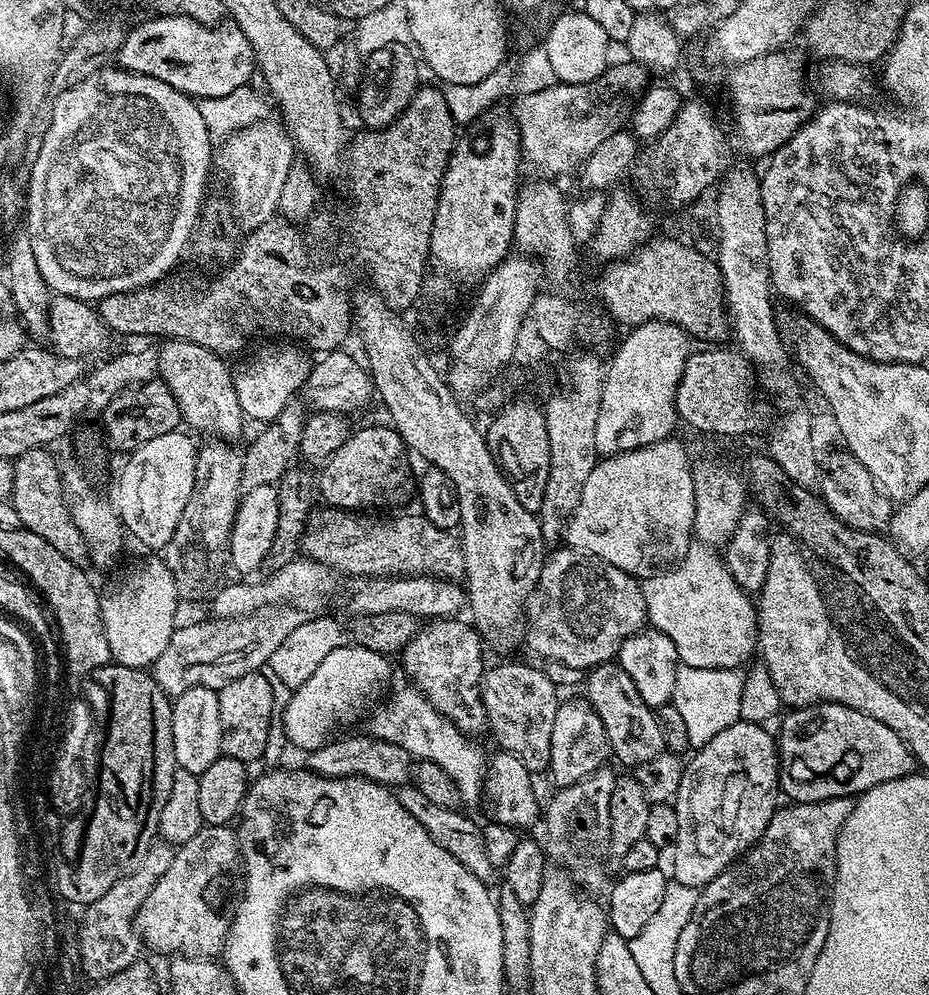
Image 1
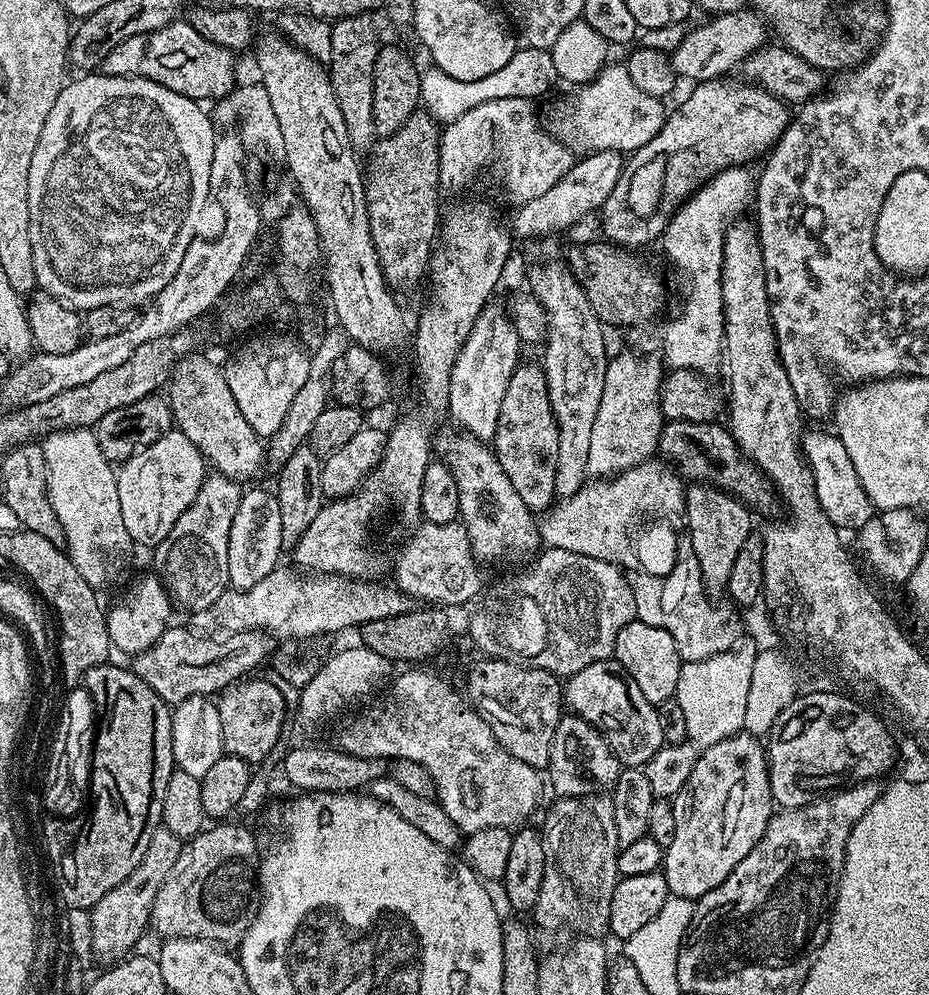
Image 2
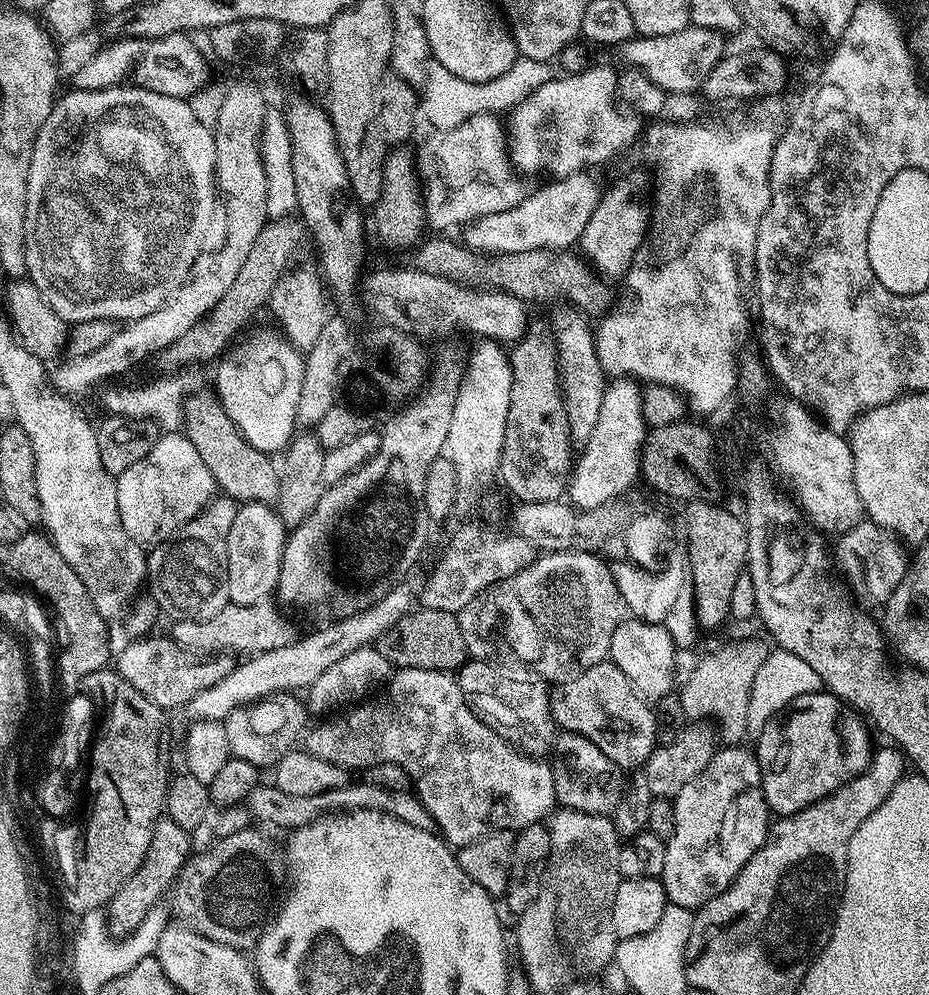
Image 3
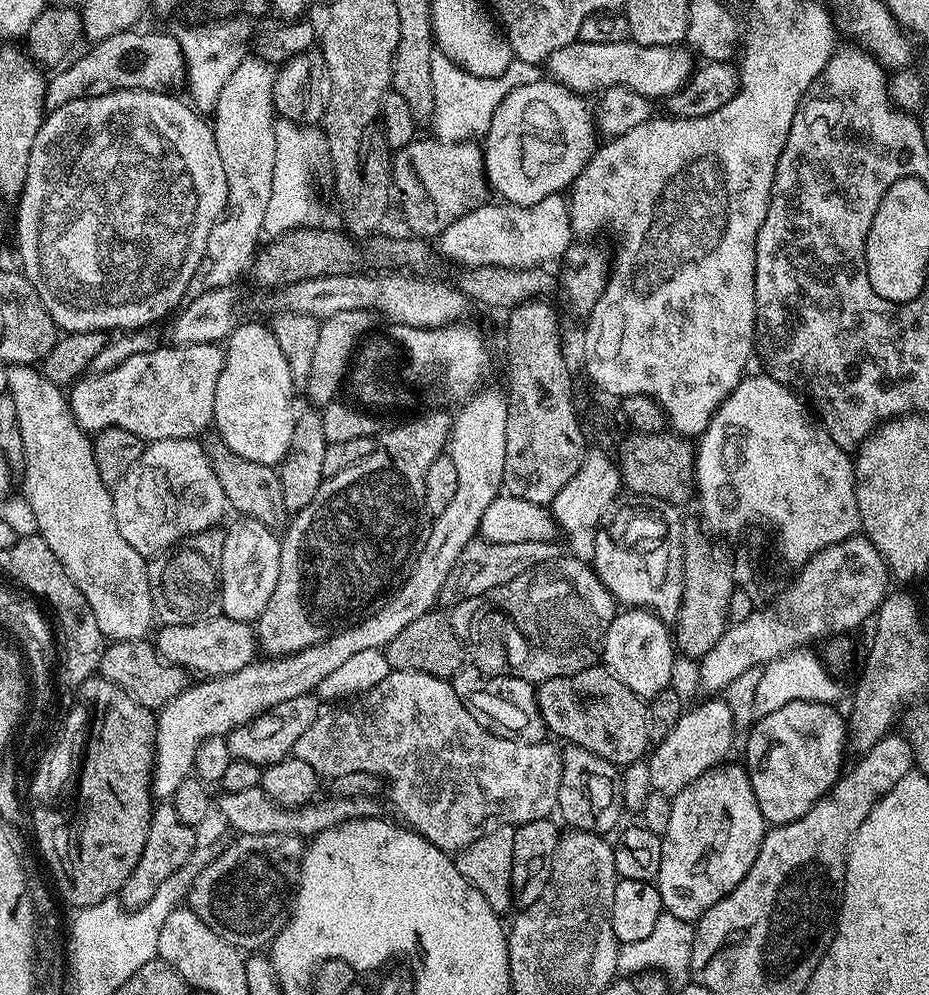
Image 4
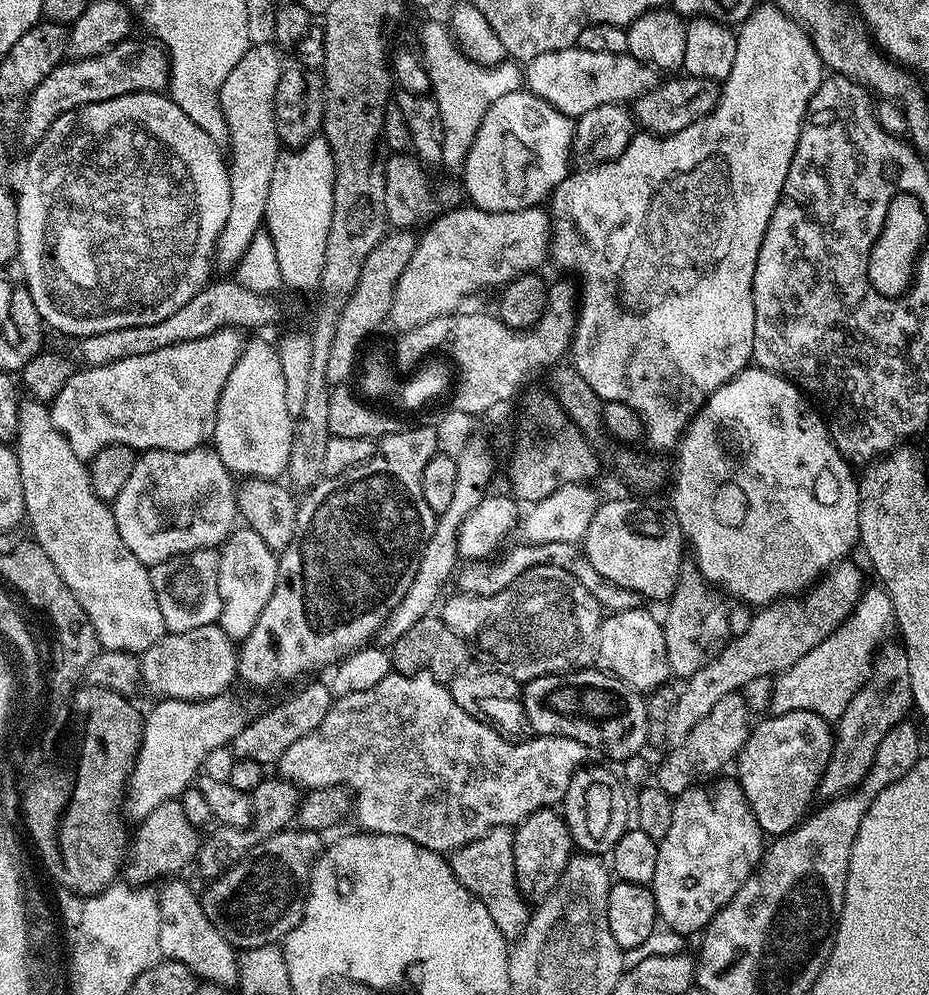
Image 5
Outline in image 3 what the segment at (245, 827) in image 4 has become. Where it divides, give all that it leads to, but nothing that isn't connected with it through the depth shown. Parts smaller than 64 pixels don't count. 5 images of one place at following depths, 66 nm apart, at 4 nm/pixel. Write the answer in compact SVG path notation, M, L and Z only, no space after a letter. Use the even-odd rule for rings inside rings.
M261 782L248 795L246 809L256 820L264 824L273 824L276 828L295 830L314 822L319 816L326 816L334 812L353 812L354 810L378 810L398 818L402 822L410 822L410 826L418 826L418 830L429 831L433 827L430 814L426 806L408 790L386 790L382 786L370 786L363 782L350 782L341 788L326 790L322 794L303 796L302 794L286 794L278 790L271 783Z

